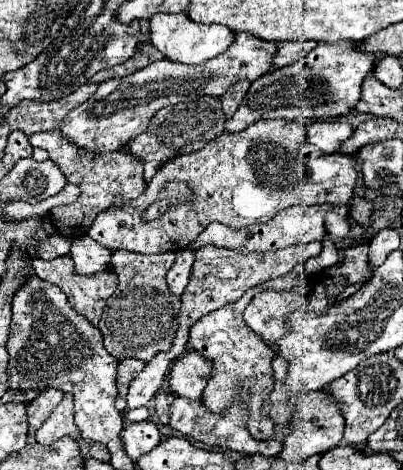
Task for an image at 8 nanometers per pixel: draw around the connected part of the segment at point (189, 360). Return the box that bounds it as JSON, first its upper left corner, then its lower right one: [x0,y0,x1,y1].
[169,351,213,399]

